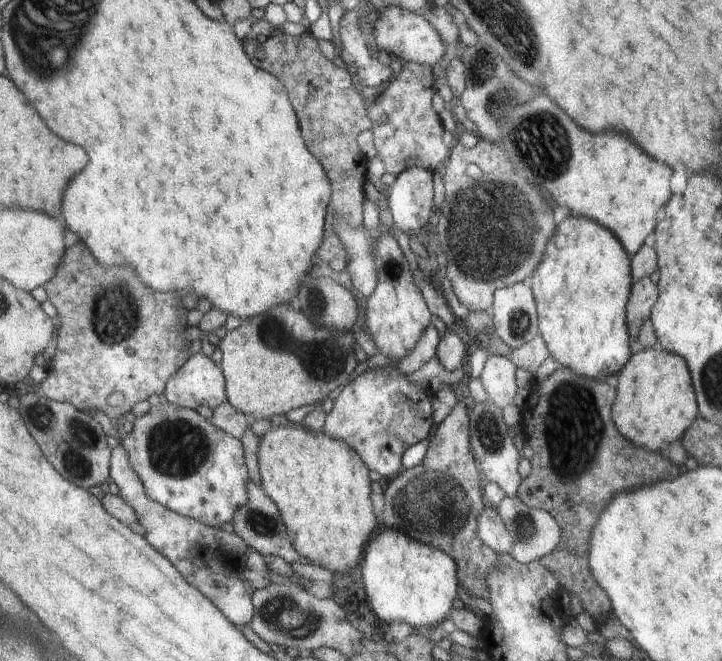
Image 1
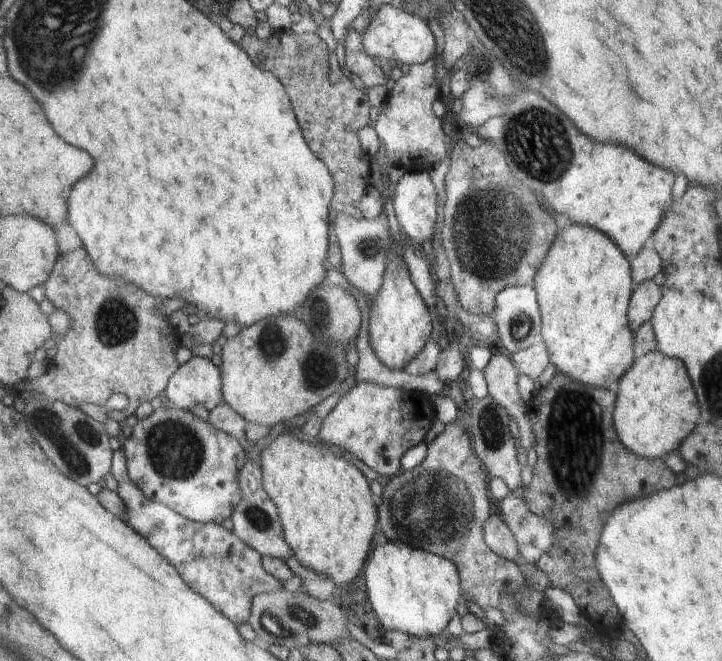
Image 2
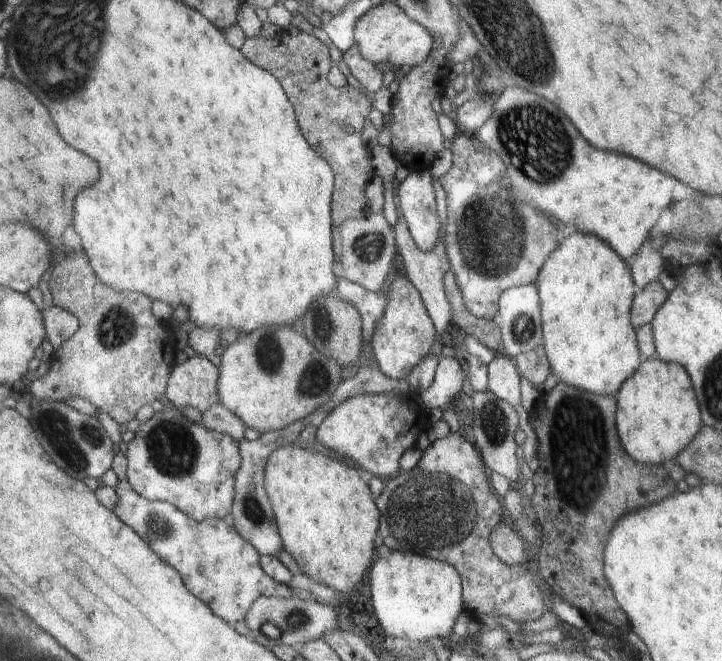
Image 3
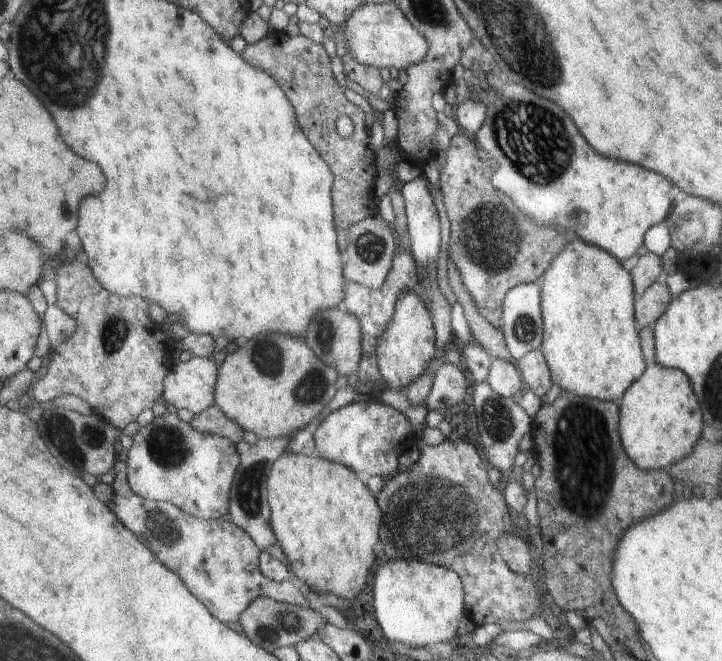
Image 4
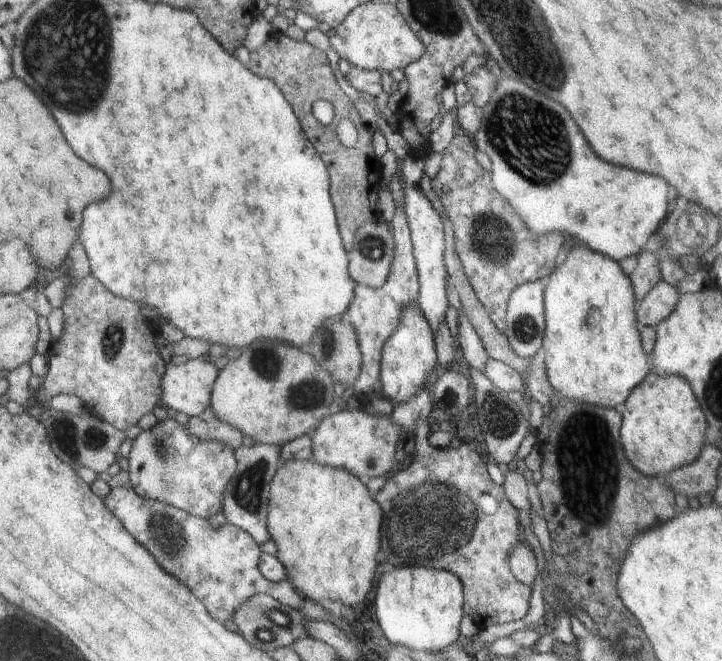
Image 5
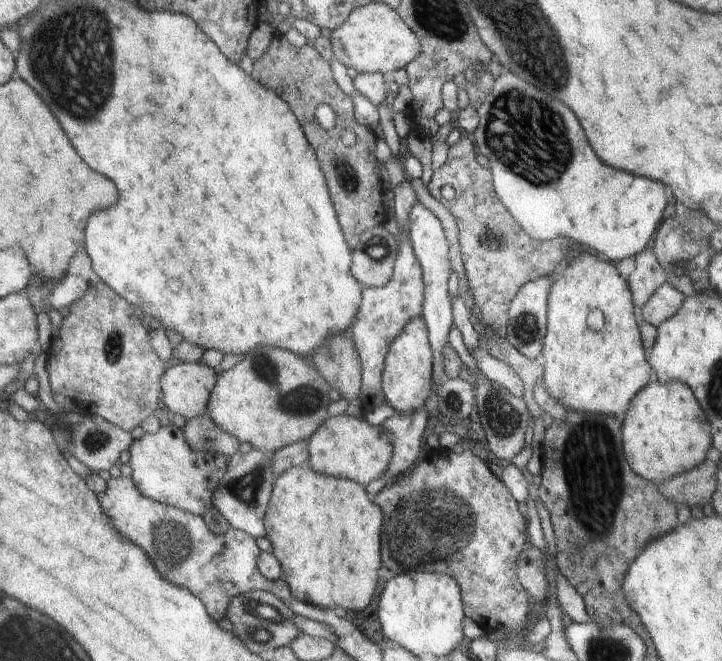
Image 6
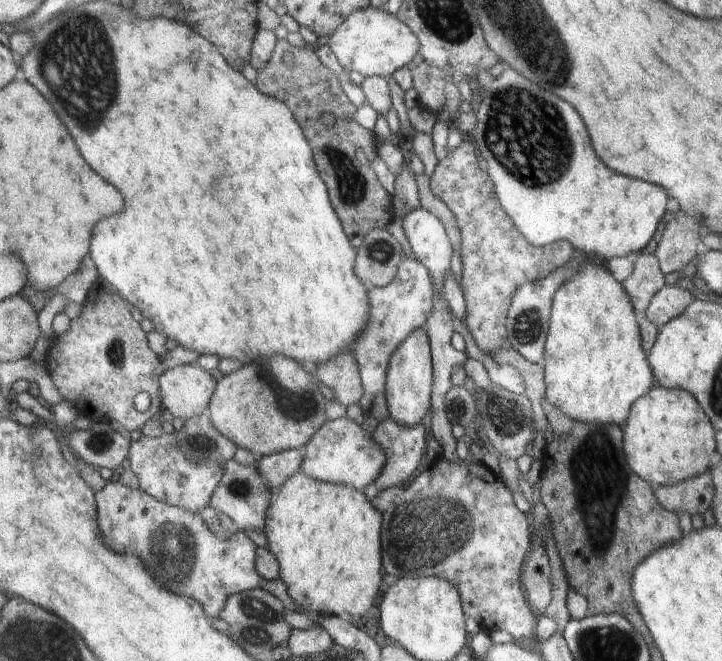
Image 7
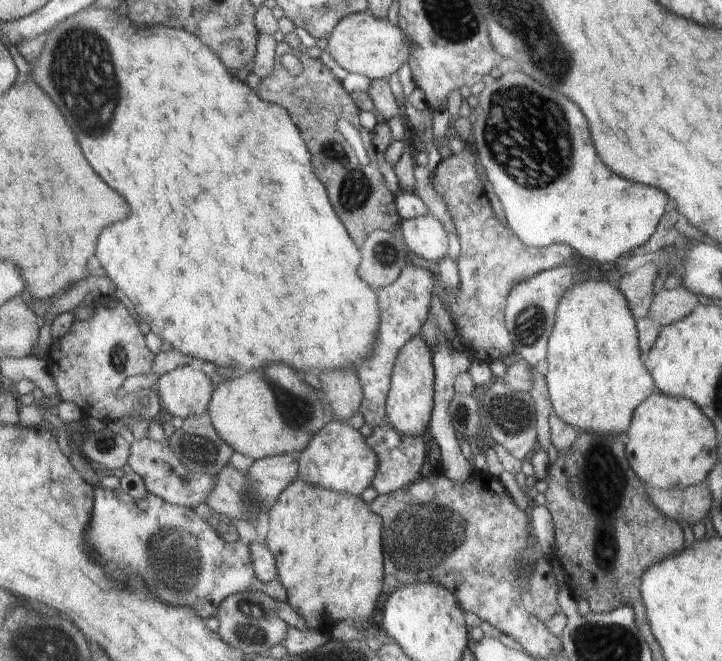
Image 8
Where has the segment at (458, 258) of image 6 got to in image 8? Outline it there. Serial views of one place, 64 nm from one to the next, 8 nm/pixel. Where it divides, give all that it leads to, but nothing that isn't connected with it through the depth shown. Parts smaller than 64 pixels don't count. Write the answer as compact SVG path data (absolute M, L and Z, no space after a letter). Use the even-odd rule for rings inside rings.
M426 166L414 167L415 190L414 193L428 208L428 215L437 218L448 232L456 232L458 234L455 224L450 220L450 213L447 209L446 203L433 187L432 173Z

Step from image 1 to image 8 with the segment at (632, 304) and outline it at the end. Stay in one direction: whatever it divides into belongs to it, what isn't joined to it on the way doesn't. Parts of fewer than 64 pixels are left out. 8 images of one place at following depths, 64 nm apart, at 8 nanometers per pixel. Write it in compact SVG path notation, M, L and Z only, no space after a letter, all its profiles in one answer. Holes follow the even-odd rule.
M684 287L662 289L653 295L648 317L659 327L680 322L698 306L696 295Z

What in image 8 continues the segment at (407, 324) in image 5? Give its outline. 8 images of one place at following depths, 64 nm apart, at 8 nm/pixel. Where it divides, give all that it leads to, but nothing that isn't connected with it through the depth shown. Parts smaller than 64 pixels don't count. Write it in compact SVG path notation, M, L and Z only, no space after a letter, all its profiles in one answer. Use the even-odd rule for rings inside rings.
M414 336L404 344L398 352L390 378L390 390L386 400L386 414L392 428L408 438L420 438L426 434L424 430L428 420L432 417L432 396L436 386L436 373L432 372L432 350L430 346L420 338Z

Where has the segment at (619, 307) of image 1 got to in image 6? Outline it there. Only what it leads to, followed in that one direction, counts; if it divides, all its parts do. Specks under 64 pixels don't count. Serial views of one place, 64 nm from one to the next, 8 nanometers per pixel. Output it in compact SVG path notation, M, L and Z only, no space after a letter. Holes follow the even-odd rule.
M586 250L571 264L566 266L560 278L554 278L554 288L550 288L550 332L544 338L544 350L541 352L543 364L543 383L556 402L560 402L566 410L576 412L594 412L602 416L620 416L624 418L630 400L646 388L646 384L654 376L653 366L649 363L648 354L642 348L640 332L636 318L632 314L634 302L629 284L618 274L616 266L606 262L594 252ZM592 310L600 310L604 316L601 330L592 330L588 325L588 314Z

